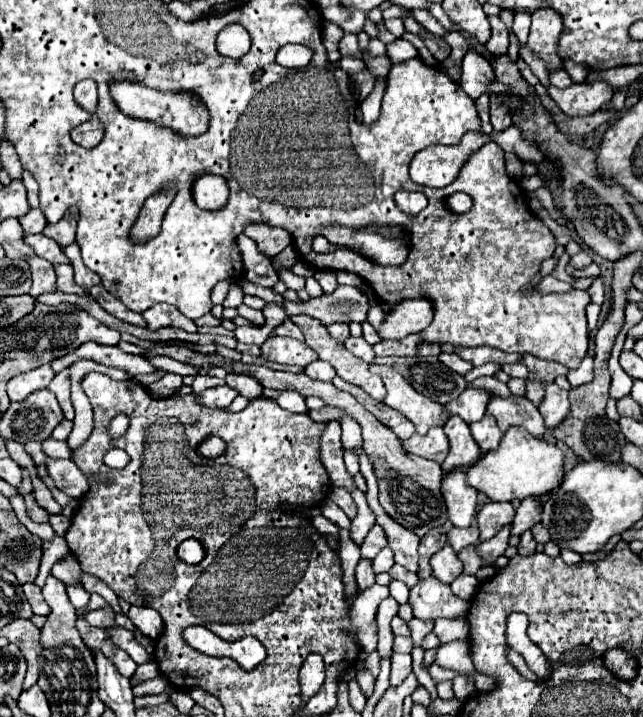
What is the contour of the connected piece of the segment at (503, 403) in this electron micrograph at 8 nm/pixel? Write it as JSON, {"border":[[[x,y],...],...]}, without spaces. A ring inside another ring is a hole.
{"border":[[[492,397],[488,401],[486,413],[498,421],[498,427],[502,431],[508,431],[512,425],[522,425],[536,437],[542,437],[546,433],[544,417],[526,397]]]}

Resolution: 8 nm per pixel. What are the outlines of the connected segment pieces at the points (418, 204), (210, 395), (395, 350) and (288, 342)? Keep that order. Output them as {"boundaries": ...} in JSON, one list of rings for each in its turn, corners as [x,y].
{"boundaries":[[[[398,191],[396,193],[396,205],[408,213],[408,215],[418,215],[426,205],[426,195],[424,193],[410,193],[410,191]]],[[[218,385],[218,387],[210,387],[208,391],[204,391],[202,395],[198,395],[200,403],[208,405],[208,407],[228,407],[234,399],[236,399],[236,389],[228,387],[228,385]]],[[[408,335],[404,339],[398,341],[380,341],[374,345],[374,353],[378,357],[386,357],[386,355],[398,355],[398,357],[414,357],[420,353],[420,345],[424,345],[420,341],[420,337],[416,335]]],[[[268,337],[268,341],[262,345],[262,357],[268,361],[300,367],[306,367],[318,359],[318,355],[304,341],[292,337]]]]}

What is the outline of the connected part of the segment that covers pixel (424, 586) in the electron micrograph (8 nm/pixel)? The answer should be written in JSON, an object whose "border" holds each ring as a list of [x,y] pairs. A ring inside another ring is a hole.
{"border":[[[434,575],[428,577],[428,579],[422,579],[416,587],[410,589],[410,601],[412,605],[412,611],[414,611],[414,617],[422,619],[422,621],[434,621],[438,617],[466,617],[468,609],[470,609],[470,603],[464,601],[464,599],[458,599],[452,591],[450,591],[450,585],[444,585],[442,581],[438,581]]]}

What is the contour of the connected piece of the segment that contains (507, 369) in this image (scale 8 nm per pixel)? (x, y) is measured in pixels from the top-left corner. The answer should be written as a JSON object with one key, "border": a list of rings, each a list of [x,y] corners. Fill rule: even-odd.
{"border":[[[512,363],[512,365],[502,365],[502,371],[510,377],[520,377],[520,379],[526,379],[528,377],[528,367],[524,363]]]}

